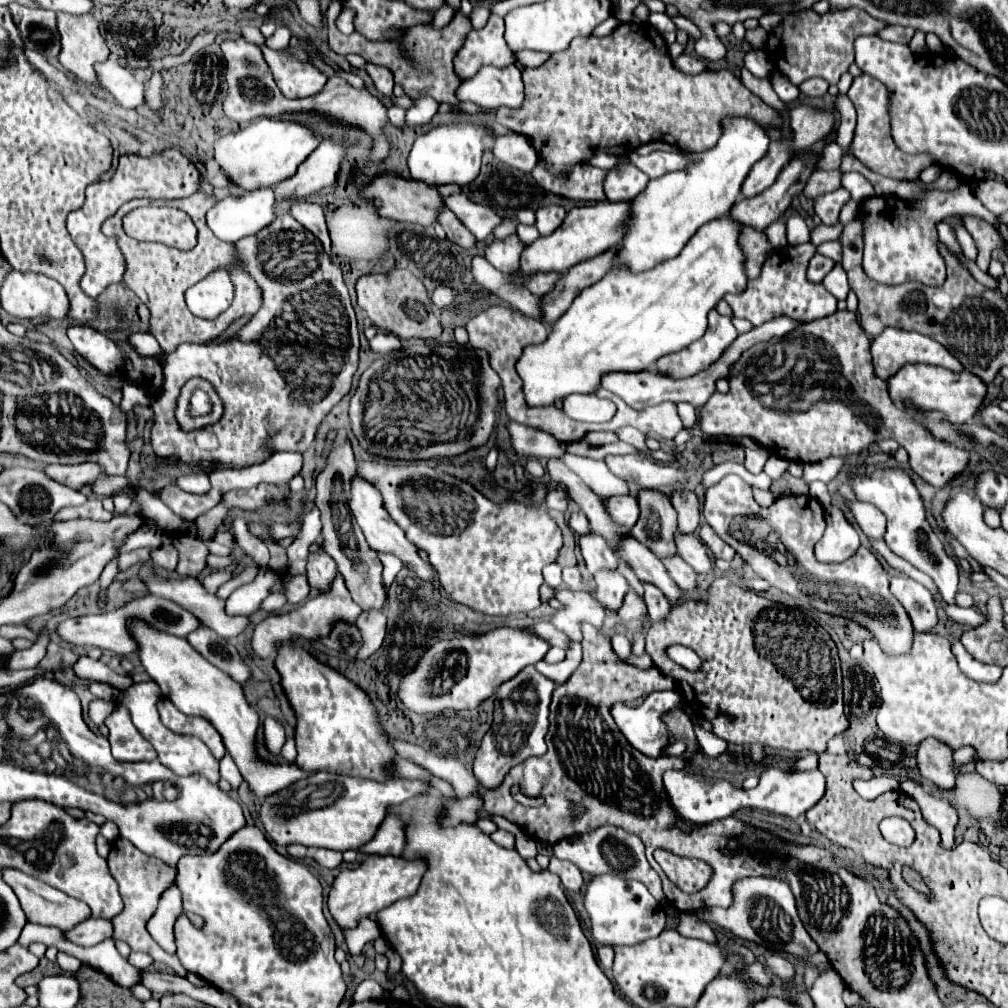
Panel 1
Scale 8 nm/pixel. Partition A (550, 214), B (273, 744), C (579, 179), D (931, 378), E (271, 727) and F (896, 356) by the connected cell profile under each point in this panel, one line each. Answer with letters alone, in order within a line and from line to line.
A
B E
C
D
F

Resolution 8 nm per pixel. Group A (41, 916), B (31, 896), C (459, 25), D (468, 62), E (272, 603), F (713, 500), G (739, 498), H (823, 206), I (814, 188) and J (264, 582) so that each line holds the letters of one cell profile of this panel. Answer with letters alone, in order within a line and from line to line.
A B
C
D
E
F G
H
I
J

